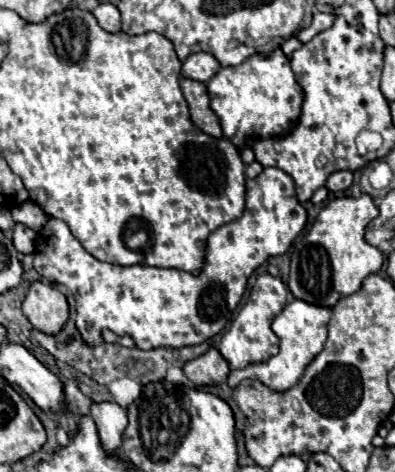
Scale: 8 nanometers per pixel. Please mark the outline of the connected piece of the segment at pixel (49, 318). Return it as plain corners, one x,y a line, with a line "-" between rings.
34,281
22,301
22,313
32,323
32,327
56,335
68,321
68,301
66,297
42,281

